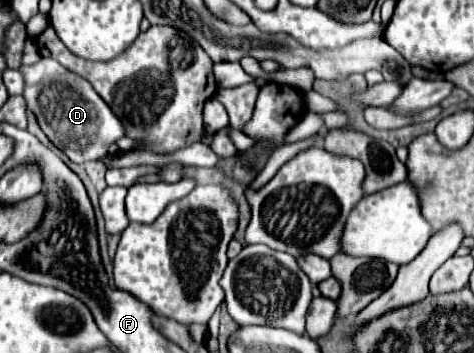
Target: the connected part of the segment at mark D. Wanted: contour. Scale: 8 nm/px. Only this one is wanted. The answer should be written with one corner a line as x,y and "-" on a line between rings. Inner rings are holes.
41,58
33,66
21,66
25,74
25,100
27,108
37,116
37,122
45,136
67,154
75,164
89,160
99,160
107,156
111,144
125,136
123,122
113,114
113,110
103,102
103,98
93,90
93,86
69,72
53,58

